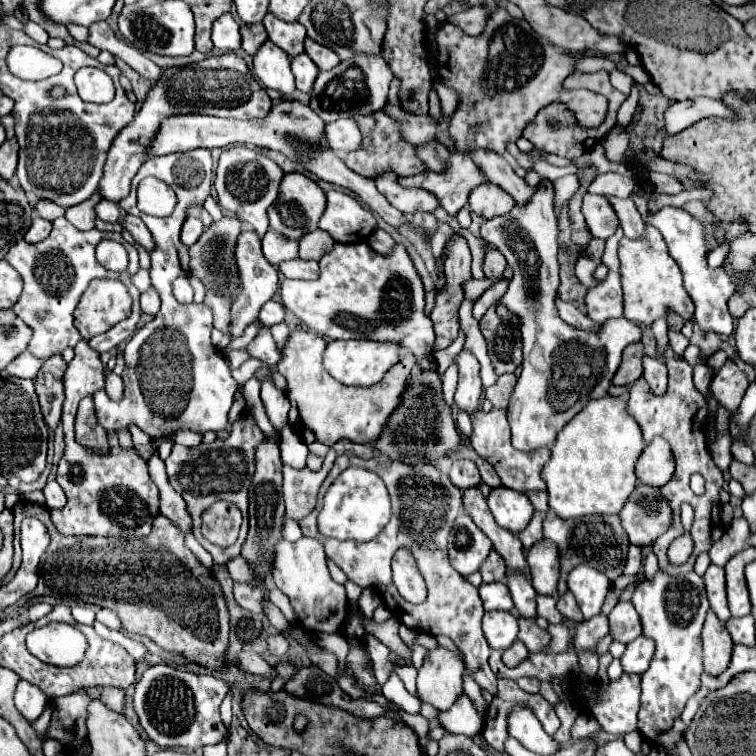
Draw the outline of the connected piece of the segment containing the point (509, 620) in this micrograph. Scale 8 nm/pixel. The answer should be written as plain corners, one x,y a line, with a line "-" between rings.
485,612
483,616
483,632
493,650
505,650
517,640
517,616
513,612

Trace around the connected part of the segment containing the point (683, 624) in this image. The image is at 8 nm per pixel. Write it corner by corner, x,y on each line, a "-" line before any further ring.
657,572
653,580
641,582
631,598
635,610
641,616
643,624
643,634
651,640
655,640
655,656
651,660
651,666
647,672
641,676
641,710
639,710
639,732
657,746
663,746
669,754
673,752
673,746
683,740
685,724
681,722
681,712
689,700
701,686
701,674
703,674
703,664
701,664
701,628
705,622
707,614
707,596
705,596
705,584
703,578
696,572
689,574
679,574
679,576
667,576
663,572

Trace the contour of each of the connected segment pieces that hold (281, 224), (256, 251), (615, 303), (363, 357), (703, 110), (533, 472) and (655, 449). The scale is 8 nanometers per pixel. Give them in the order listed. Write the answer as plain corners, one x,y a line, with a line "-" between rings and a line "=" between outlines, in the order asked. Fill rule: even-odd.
287,172
281,180
277,200
269,206
269,228
291,240
299,240
303,234
317,228
317,222
325,212
325,206
325,192
309,176
305,176
303,172
=
243,230
237,238
237,248
235,248
235,258
237,258
237,266
239,266
239,278
241,278
241,286
239,286
239,296
237,296
237,304
231,306
231,322
229,322
229,334
231,338
239,338
243,336
245,328
257,320
257,314
261,310
261,306
265,302
269,302
279,286
279,270
269,264
261,252
261,240
253,230
=
611,260
607,262
607,266
609,266
609,276
603,282
599,282
597,288
591,288
585,296
587,314
599,324
623,316
623,300
621,300
623,292
621,292
619,270
617,270
619,262
=
333,340
323,354
325,370
345,386
373,386
383,380
385,372
399,360
399,346
393,342
373,340
=
697,98
697,100
683,100
683,102
673,102
667,112
665,112
665,124
669,134
683,132
691,124
703,118
735,118
739,120
737,112
723,104
721,100
709,100
709,98
=
493,408
491,412
475,412
473,416
473,434
471,434
471,446
475,452
485,458
495,472
501,478
501,484
505,488
517,490
517,492
543,492
547,490
545,482
541,480
541,468
549,460
549,448
539,448
537,452
517,452
511,444
511,432
507,422
507,412
501,408
=
653,438
641,452
635,464
637,478
649,486
665,486
673,478
675,460
669,448
669,442
663,438

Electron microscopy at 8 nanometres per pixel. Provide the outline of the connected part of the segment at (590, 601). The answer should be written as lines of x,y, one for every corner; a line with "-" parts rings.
577,566
569,572
567,586
573,592
583,616
593,618
601,612
601,606
603,606
603,600
607,596
611,582
605,574
597,572
595,568

